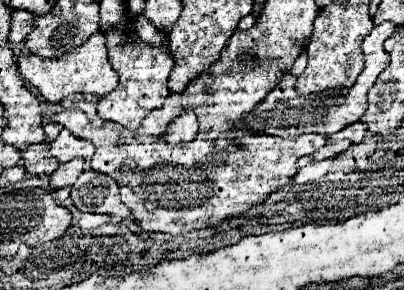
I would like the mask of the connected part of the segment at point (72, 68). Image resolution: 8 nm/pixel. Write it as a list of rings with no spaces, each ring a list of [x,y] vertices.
[[[93,33],[85,45],[71,49],[69,53],[65,53],[65,57],[57,57],[57,59],[45,59],[45,57],[37,57],[37,55],[21,55],[19,57],[19,69],[25,77],[25,81],[29,81],[45,101],[57,103],[67,95],[73,93],[91,93],[91,95],[107,95],[115,85],[117,85],[117,71],[113,71],[111,63],[107,61],[107,53],[105,53],[105,37],[101,33]]]

